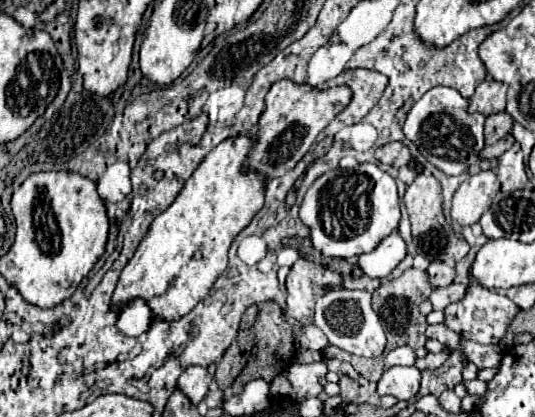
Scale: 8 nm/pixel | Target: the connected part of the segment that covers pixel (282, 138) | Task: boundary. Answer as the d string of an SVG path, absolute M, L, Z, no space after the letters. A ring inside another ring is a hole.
M279 80L273 84L265 96L265 112L259 118L259 126L253 136L255 144L247 156L245 170L259 174L263 182L281 178L293 170L295 164L307 154L319 132L327 128L327 124L349 104L349 100L351 90L347 86L315 90L307 84L299 86L291 80Z

